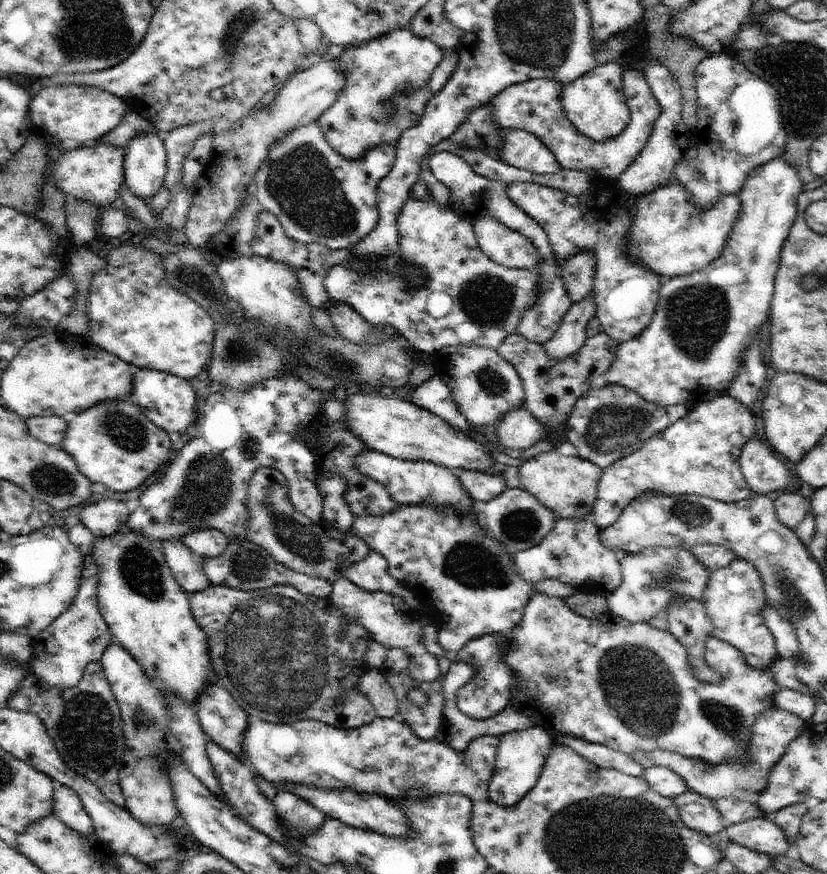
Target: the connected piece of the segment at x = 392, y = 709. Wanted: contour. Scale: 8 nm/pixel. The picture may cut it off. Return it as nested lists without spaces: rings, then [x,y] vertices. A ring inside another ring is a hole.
[[[369,670],[360,675],[358,692],[370,700],[378,717],[394,719],[399,714],[399,700],[394,689],[377,670]]]

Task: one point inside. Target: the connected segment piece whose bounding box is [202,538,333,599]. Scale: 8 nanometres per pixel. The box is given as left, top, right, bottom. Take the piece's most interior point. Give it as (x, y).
(244, 565)

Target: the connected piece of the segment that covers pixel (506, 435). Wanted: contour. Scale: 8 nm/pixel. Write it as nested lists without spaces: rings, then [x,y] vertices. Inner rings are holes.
[[[526,407],[506,412],[495,425],[498,442],[512,450],[526,450],[546,437],[546,426],[542,426]]]

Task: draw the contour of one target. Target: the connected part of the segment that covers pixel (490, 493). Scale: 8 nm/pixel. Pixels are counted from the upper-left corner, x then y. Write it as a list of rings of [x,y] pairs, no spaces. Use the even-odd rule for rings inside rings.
[[[464,469],[454,472],[460,486],[479,505],[496,498],[506,489],[506,474],[488,472],[466,471]]]

